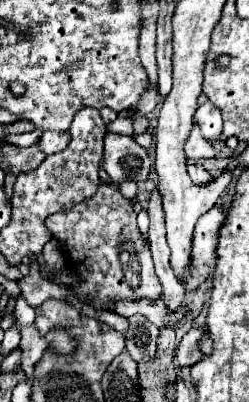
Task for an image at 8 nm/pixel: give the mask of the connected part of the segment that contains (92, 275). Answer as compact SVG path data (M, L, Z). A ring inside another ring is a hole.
M103 182L93 198L79 202L69 212L51 214L45 220L47 230L61 244L67 262L81 278L79 284L71 286L71 292L81 302L93 308L113 310L121 300L147 298L155 302L161 296L161 286L153 270L149 246L139 234L135 216L137 214L131 200L125 200L119 188Z

